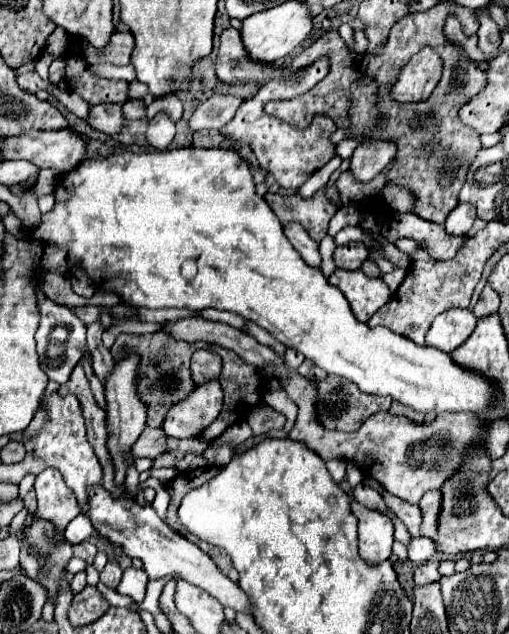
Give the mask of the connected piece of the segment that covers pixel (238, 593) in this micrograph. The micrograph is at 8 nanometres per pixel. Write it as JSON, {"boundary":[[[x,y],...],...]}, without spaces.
{"boundary":[[[95,485],[89,489],[89,519],[103,537],[121,545],[127,557],[141,559],[149,579],[179,575],[181,579],[205,589],[209,595],[221,601],[223,607],[231,607],[235,613],[253,615],[253,605],[249,603],[247,593],[227,575],[223,575],[207,553],[203,553],[195,543],[187,541],[185,537],[175,533],[167,523],[163,523],[163,519],[155,513],[151,505],[139,507],[135,501],[115,499],[107,489]]]}

